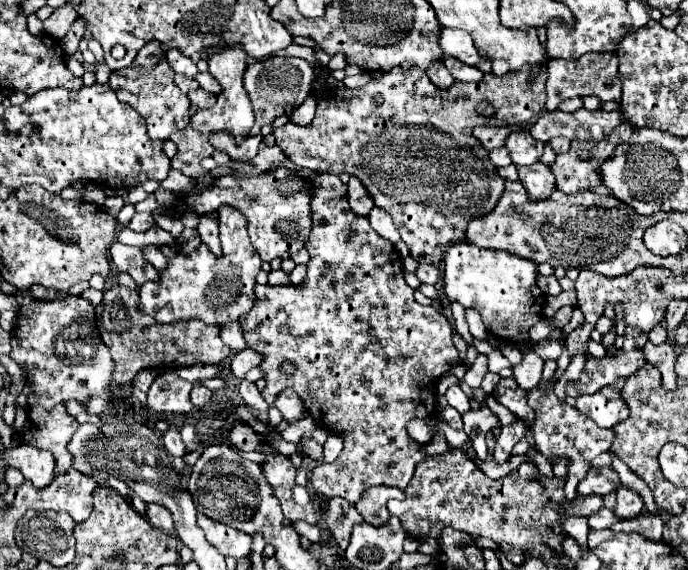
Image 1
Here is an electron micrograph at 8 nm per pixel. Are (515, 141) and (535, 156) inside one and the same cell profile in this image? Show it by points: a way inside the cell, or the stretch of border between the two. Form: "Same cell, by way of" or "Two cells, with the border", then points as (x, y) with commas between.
Same cell, by way of (523, 151)

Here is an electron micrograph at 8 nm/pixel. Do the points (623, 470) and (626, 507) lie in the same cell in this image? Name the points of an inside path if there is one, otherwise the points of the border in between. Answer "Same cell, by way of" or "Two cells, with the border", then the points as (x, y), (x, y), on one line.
Two cells, with the border (620, 484), (624, 484), (624, 486), (639, 492), (645, 508)

